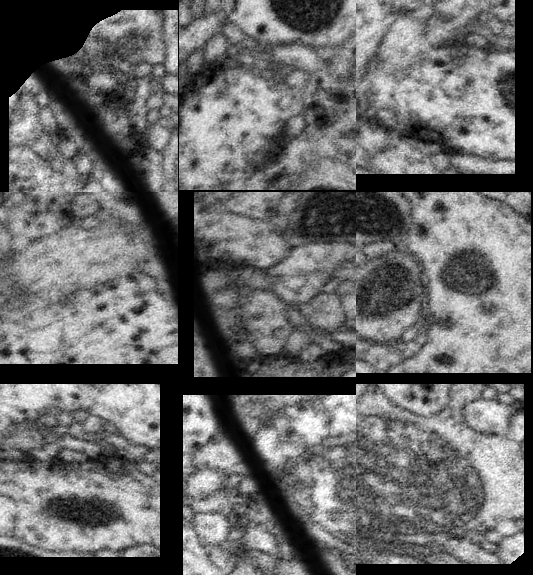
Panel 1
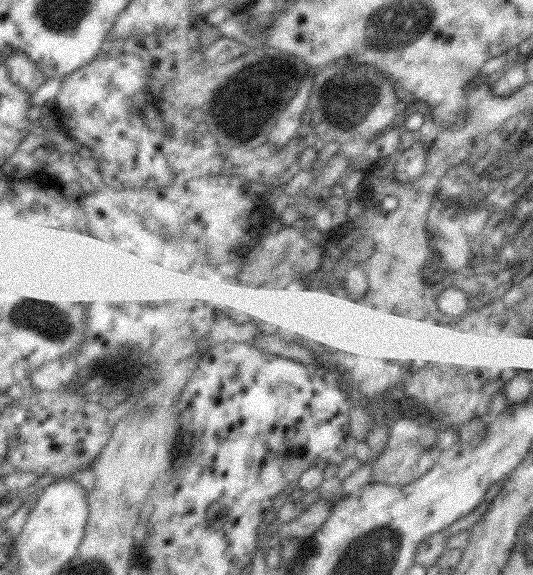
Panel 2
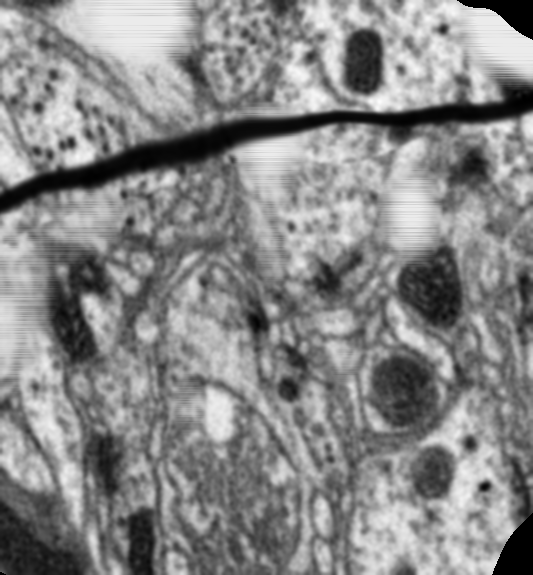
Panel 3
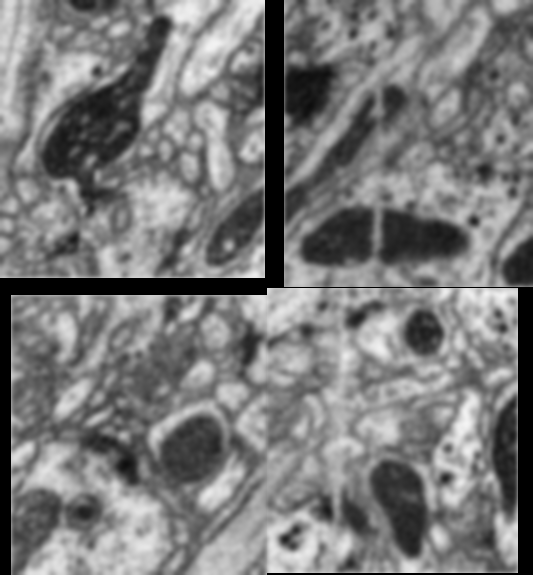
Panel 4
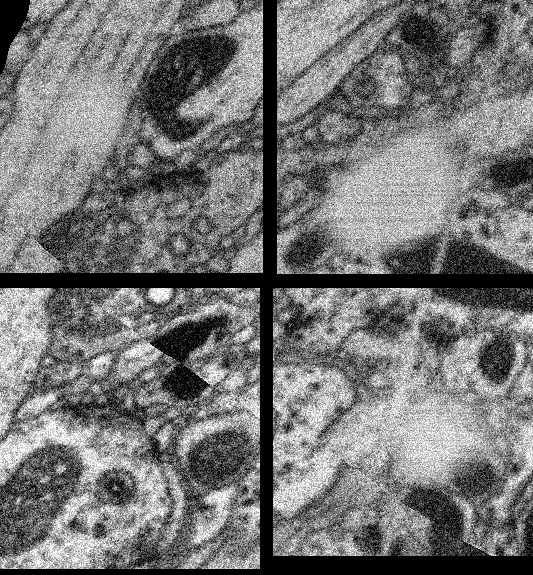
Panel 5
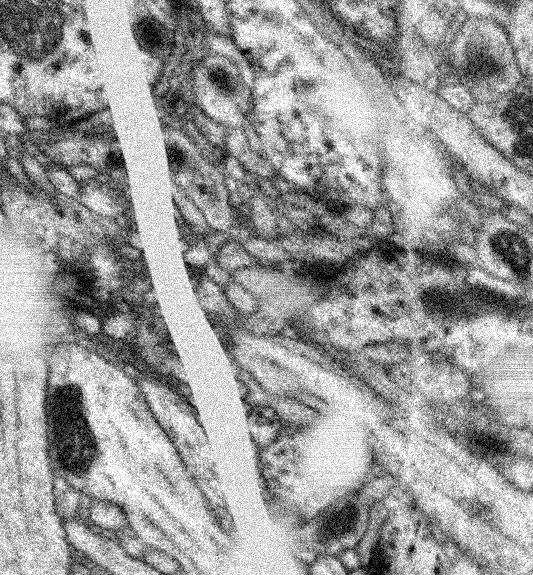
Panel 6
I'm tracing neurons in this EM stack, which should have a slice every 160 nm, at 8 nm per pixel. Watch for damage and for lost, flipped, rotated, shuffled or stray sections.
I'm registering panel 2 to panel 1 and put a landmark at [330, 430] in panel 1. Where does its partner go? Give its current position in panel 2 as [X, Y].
[416, 209]

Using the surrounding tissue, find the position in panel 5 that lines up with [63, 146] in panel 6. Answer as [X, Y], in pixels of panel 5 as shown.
[114, 386]

